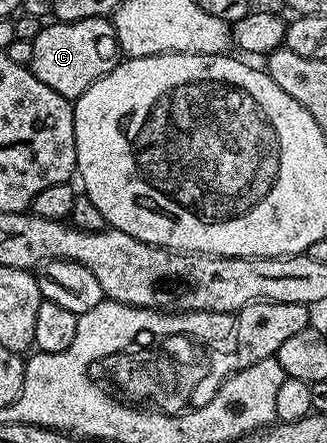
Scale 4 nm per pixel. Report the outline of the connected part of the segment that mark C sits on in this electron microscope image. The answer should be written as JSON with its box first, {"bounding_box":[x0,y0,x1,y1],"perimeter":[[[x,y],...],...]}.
{"bounding_box":[30,17,122,100],"perimeter":[[[107,17],[87,18],[77,22],[53,21],[53,26],[45,25],[33,40],[34,56],[30,67],[32,74],[42,80],[54,92],[64,98],[75,100],[93,86],[102,76],[106,76],[122,61],[120,45],[116,39],[116,29]]]}

